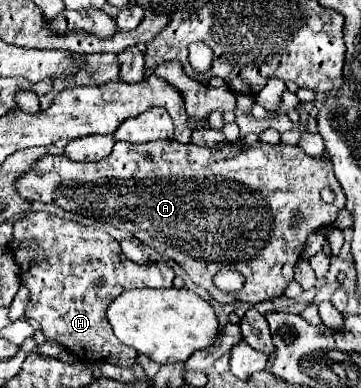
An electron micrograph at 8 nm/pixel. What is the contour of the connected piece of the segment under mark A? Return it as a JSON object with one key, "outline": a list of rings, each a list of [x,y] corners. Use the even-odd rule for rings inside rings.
{"outline":[[[175,139],[143,145],[117,141],[113,153],[97,163],[75,163],[65,155],[45,155],[33,169],[29,169],[29,173],[25,173],[25,177],[21,177],[21,181],[17,181],[17,193],[27,201],[53,201],[65,211],[81,213],[103,223],[107,221],[109,225],[131,233],[143,245],[153,247],[163,259],[179,263],[191,281],[205,287],[213,299],[247,301],[253,305],[277,299],[285,293],[287,285],[293,281],[293,267],[299,261],[307,235],[333,225],[339,209],[345,207],[345,193],[327,159],[313,159],[299,145],[269,145],[263,141],[257,141],[255,145],[225,143],[215,149],[193,143],[183,145]],[[325,187],[335,193],[331,205],[321,199]],[[293,213],[301,213],[303,217],[299,227],[291,225]],[[223,269],[239,271],[245,277],[241,291],[225,293],[213,283],[215,273]]]}

